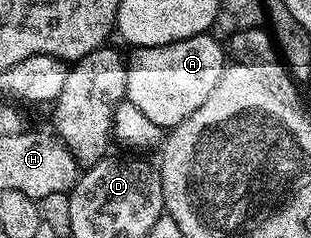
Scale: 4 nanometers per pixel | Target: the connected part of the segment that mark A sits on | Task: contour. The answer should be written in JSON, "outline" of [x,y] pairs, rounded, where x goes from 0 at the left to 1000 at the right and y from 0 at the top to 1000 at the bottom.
{"outline":[[[678,143],[572,168],[566,185],[434,202],[424,223],[421,252],[415,235],[405,256],[402,420],[527,546],[556,542],[595,513],[595,496],[608,496],[608,479],[621,479],[621,462],[633,462],[633,445],[672,412],[672,391],[685,361],[698,361],[698,328],[711,328],[723,282],[720,189]]]}

